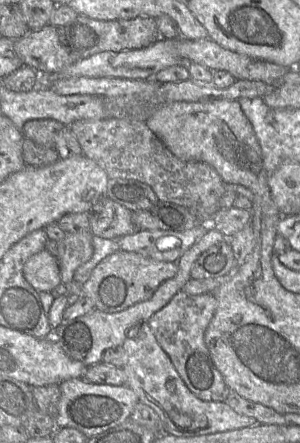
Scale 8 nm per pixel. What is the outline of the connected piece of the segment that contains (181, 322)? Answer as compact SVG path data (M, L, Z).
M181 290L151 316L148 325L190 391L204 401L224 402L231 389L213 363L204 339L216 308L217 299L213 293L189 295Z

